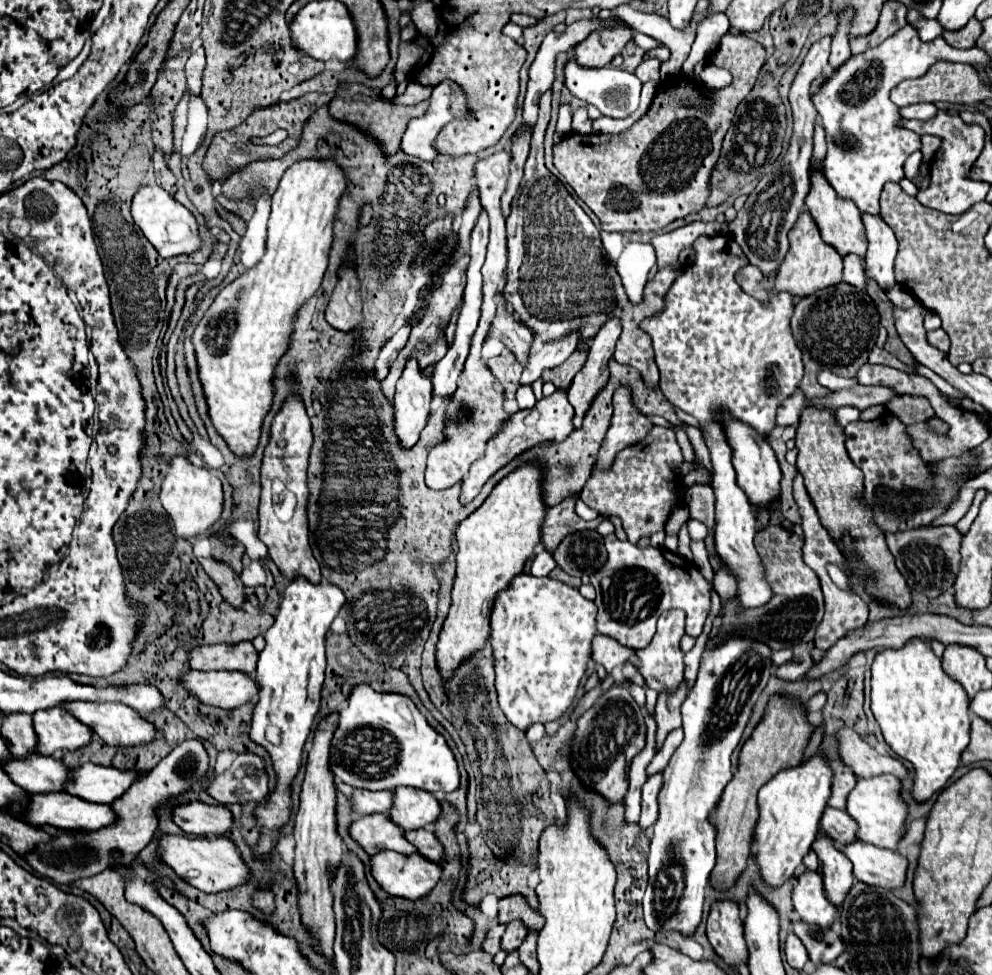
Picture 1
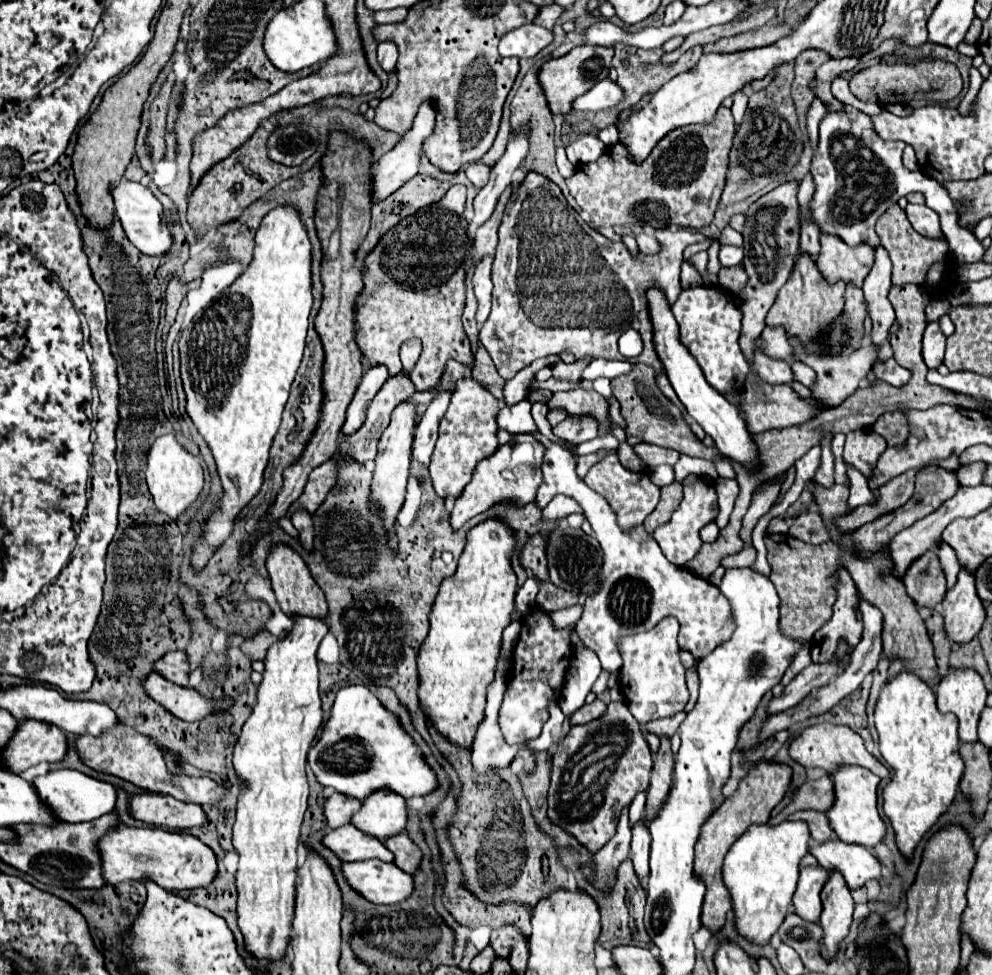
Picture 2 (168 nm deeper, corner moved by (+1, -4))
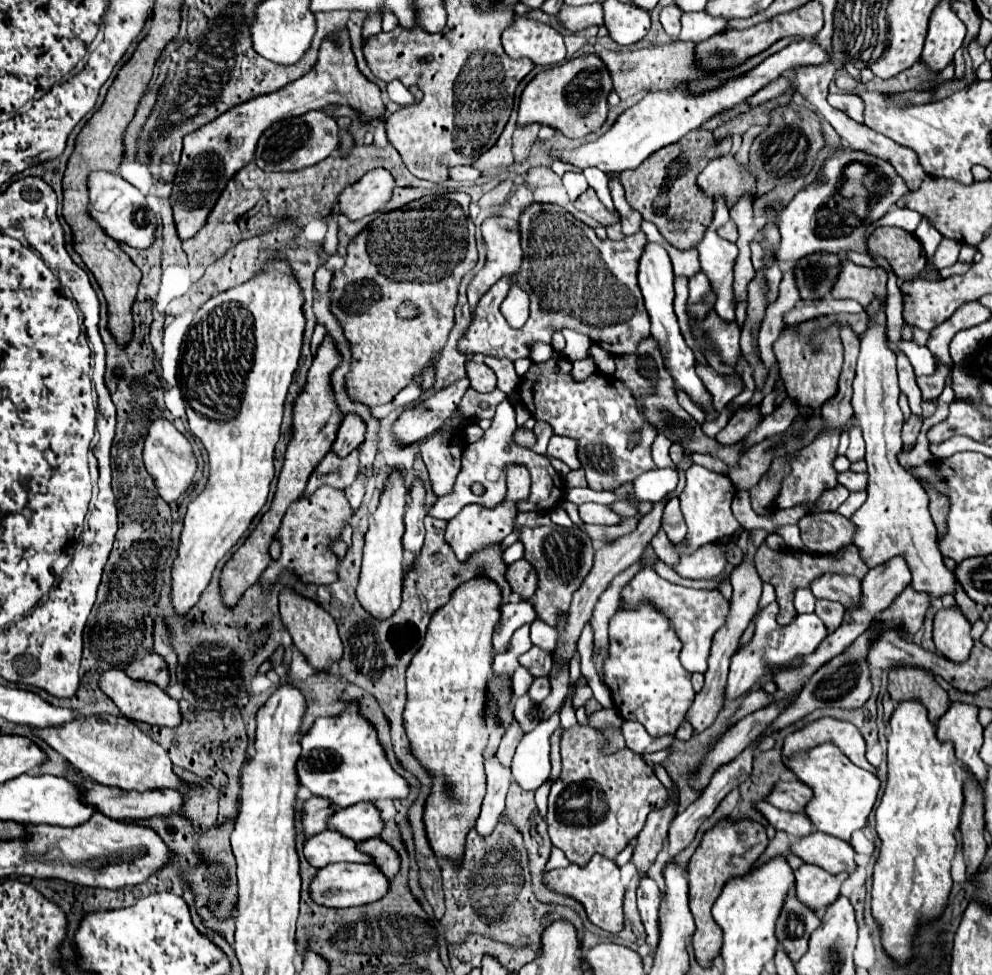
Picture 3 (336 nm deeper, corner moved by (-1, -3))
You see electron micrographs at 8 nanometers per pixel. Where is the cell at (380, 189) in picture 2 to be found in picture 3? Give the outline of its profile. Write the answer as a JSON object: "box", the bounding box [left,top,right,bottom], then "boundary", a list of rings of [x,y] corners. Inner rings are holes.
{"box":[339,167,395,221],"boundary":[[[383,167],[371,169],[357,183],[343,189],[339,195],[339,211],[353,221],[379,213],[393,197],[393,189],[395,177],[391,171]]]}

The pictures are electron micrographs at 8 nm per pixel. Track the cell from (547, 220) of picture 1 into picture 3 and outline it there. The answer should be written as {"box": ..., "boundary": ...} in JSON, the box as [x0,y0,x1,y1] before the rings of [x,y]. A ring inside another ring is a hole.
{"box":[459,203,651,361],"boundary":[[[531,203],[523,209],[519,225],[523,249],[521,271],[517,279],[499,279],[481,297],[473,323],[459,341],[459,349],[463,353],[483,353],[517,361],[531,355],[531,343],[551,343],[555,329],[571,329],[587,335],[593,343],[601,343],[613,357],[637,351],[641,339],[651,335],[643,295],[637,287],[637,263],[641,251],[645,251],[647,235],[639,231],[623,241],[599,239],[593,229],[587,233],[573,215],[553,213],[539,203]],[[513,283],[519,283],[531,297],[531,315],[523,329],[511,329],[499,311]]]}

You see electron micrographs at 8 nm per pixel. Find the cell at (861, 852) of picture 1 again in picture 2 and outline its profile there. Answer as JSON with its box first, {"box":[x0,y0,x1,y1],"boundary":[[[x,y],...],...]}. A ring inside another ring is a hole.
{"box":[809,836,881,890],"boundary":[[[837,836],[817,846],[811,844],[809,852],[825,870],[839,872],[851,890],[863,886],[869,878],[881,876],[881,864],[871,850],[859,844],[847,844]]]}

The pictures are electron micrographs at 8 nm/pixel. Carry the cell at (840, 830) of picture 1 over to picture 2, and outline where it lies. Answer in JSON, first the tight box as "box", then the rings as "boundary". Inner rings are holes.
{"box":[787,810,831,844],"boundary":[[[803,810],[803,812],[795,812],[791,816],[787,816],[787,820],[803,820],[809,826],[809,834],[813,838],[813,842],[821,844],[823,840],[829,840],[831,828],[827,824],[827,816],[823,812],[811,812],[811,810]]]}

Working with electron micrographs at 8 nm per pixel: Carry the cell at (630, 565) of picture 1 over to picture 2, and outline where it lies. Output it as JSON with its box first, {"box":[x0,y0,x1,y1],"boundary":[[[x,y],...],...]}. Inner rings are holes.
{"box":[497,400,735,672],"boundary":[[[521,400],[513,408],[499,408],[497,414],[497,424],[499,428],[509,430],[511,434],[523,434],[523,432],[533,432],[535,438],[545,446],[545,456],[543,456],[543,482],[537,490],[535,504],[537,508],[543,508],[551,502],[555,494],[565,494],[575,498],[581,508],[585,510],[585,516],[603,548],[603,568],[601,568],[601,586],[589,596],[589,600],[583,604],[583,614],[577,622],[577,634],[581,642],[593,650],[607,672],[617,672],[619,670],[619,650],[615,648],[615,642],[619,642],[619,636],[627,634],[637,634],[651,630],[655,624],[659,624],[665,616],[673,616],[679,620],[681,630],[679,630],[679,648],[691,652],[697,660],[703,660],[709,652],[713,652],[719,644],[727,642],[735,630],[735,620],[733,620],[733,610],[729,600],[719,592],[717,586],[709,584],[707,580],[691,574],[685,568],[679,568],[671,564],[655,538],[645,530],[643,524],[623,530],[617,524],[617,516],[611,510],[609,502],[593,492],[575,472],[577,460],[559,444],[547,440],[543,436],[533,418],[531,418],[531,404],[527,400]]]}

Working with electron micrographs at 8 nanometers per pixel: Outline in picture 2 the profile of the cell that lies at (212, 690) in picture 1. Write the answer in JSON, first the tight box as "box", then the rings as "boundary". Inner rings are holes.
{"box":[143,672,231,722],"boundary":[[[149,672],[143,680],[143,690],[151,700],[155,700],[159,706],[163,706],[169,714],[173,714],[179,720],[185,722],[195,722],[203,720],[207,714],[219,710],[219,708],[229,708],[231,698],[225,700],[207,700],[199,692],[171,684],[169,680],[163,680]]]}

